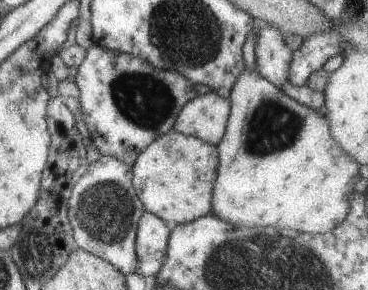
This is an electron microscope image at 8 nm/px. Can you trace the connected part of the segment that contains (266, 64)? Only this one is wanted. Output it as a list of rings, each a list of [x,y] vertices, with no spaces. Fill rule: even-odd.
[[[266,25],[255,37],[255,69],[266,81],[280,88],[286,83],[292,52],[277,29]]]

